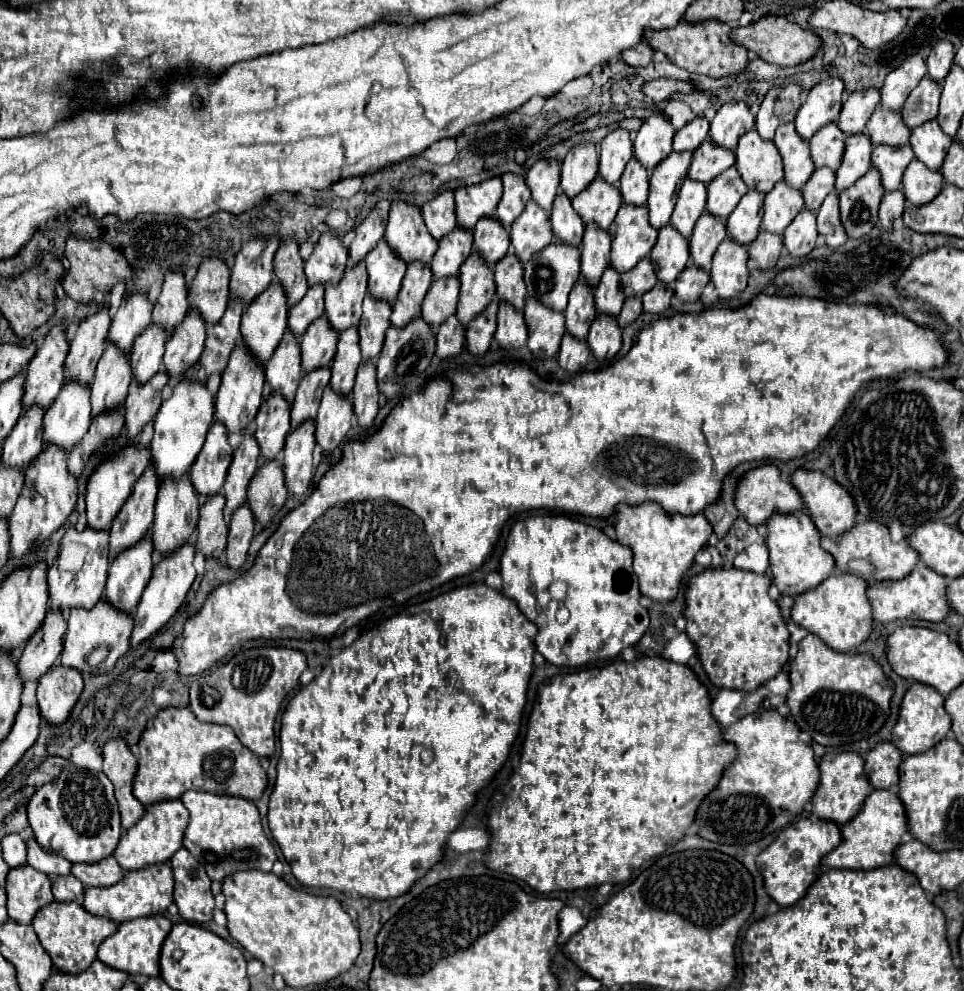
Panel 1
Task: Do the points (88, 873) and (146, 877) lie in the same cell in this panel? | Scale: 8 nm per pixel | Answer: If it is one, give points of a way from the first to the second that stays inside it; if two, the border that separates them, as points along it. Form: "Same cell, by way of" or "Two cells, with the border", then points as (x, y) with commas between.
Two cells, with the border (85, 887), (107, 888), (108, 886), (112, 886), (112, 884), (116, 884), (116, 882), (119, 882), (122, 879), (122, 876), (124, 876), (125, 871)

